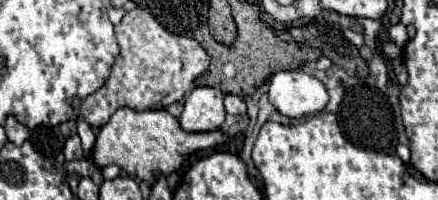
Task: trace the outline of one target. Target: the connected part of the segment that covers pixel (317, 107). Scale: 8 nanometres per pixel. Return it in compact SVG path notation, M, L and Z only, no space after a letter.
M279 71L269 83L269 101L287 117L305 117L325 109L329 93L325 85L305 71Z

